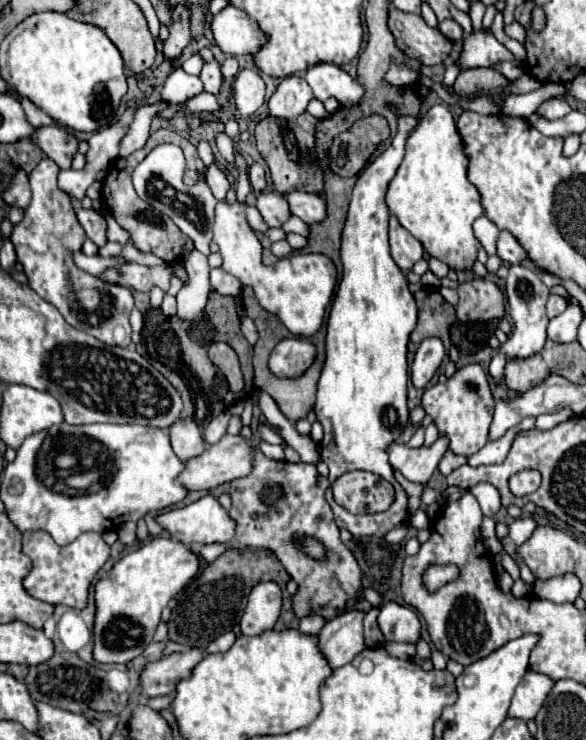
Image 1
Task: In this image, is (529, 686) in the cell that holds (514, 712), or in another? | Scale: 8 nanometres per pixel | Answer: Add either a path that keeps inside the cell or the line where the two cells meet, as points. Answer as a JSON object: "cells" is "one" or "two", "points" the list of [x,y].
{"cells":"one","points":[[526,700]]}

